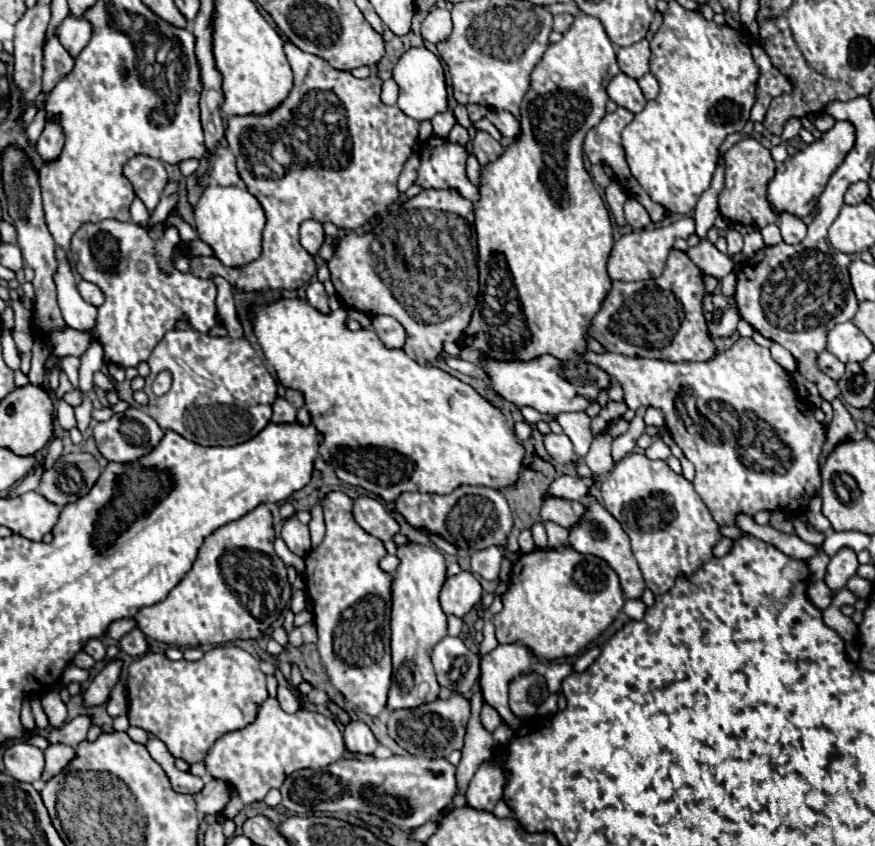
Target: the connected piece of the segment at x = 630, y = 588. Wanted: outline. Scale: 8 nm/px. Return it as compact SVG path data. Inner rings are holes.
M586 496L584 506L586 506L584 516L578 520L578 524L574 528L570 528L568 544L580 554L592 554L592 556L598 556L604 562L608 562L608 566L618 574L626 598L640 598L642 590L644 590L644 578L642 578L636 558L632 556L628 534L622 530L620 522L604 508L604 504L598 498Z

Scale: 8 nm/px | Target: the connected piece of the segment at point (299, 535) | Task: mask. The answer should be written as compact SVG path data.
M296 516L288 518L282 526L282 540L286 542L286 546L298 554L298 556L308 556L308 552L312 550L310 546L310 532L308 532L308 526L302 524Z

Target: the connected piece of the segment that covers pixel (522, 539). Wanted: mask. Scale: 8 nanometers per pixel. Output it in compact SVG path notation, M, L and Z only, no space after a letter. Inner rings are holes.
M525 529L521 532L518 539L518 543L519 543L520 551L523 553L530 553L536 547L530 529Z

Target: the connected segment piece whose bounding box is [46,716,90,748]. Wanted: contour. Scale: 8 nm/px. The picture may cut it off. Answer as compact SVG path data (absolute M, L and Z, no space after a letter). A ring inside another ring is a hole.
M78 716L78 718L74 718L74 720L66 722L66 724L60 726L60 728L52 728L52 730L48 732L46 740L48 740L50 744L60 742L60 744L68 744L68 746L74 748L74 746L78 746L78 744L86 738L88 728L90 728L90 720L88 720L86 716Z

